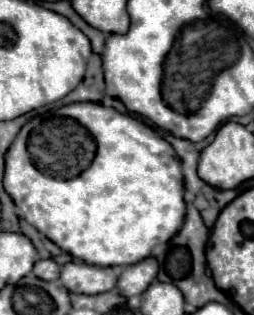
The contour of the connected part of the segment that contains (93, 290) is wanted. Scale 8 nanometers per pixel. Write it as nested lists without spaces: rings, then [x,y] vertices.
[[[69,262],[61,266],[61,284],[75,294],[101,294],[115,288],[117,274],[113,268]]]

